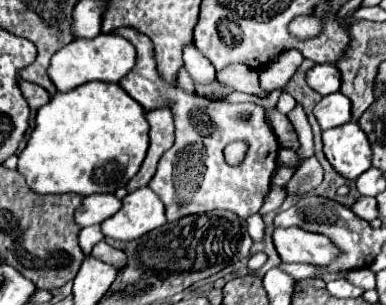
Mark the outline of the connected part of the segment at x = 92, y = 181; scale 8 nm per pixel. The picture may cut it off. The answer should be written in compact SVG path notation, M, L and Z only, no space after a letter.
M93 82L71 92L55 92L51 100L37 108L35 128L27 138L27 146L19 152L17 172L23 176L27 186L37 194L63 194L75 192L81 196L95 192L115 192L125 186L135 172L141 168L149 146L149 124L141 104L133 102L127 92L117 84Z

